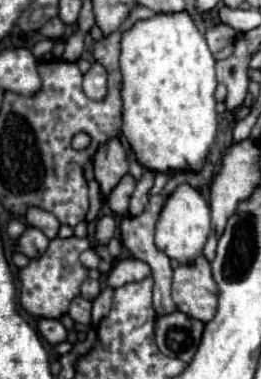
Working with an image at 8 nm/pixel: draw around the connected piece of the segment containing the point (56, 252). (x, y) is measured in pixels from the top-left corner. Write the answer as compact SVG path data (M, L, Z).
M76 236L54 238L44 256L30 260L30 264L18 272L18 278L22 284L20 286L20 304L30 316L60 320L68 312L70 302L80 294L80 284L88 276L88 270L78 260L80 252L86 250L88 246L90 246L90 242L86 238L76 238Z

